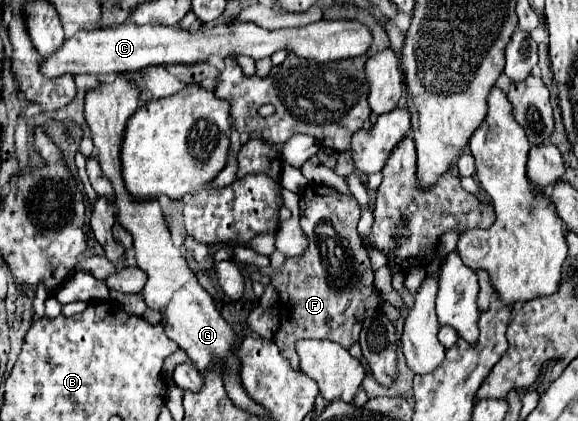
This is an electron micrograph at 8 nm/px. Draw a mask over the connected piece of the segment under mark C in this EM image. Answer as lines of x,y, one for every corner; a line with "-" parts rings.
319,20
299,28
283,28
283,30
265,30
253,22
235,22
235,24
217,24
217,26
201,26
197,32
187,32
179,26
135,26
131,22
95,28
95,30
79,30
71,40
43,62
41,72
47,76
61,74
121,74
135,72
147,66
157,64
199,64
211,56
231,58
231,56
251,56
253,60
261,60
273,56
279,50
293,52
299,58
315,60
315,62
331,62
343,58
363,56
371,46
371,30
355,20

